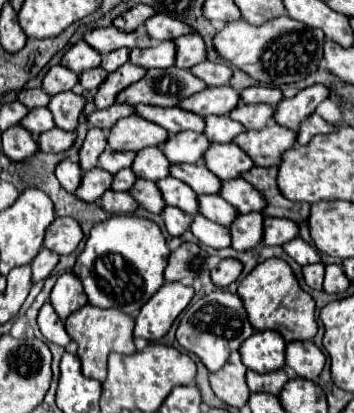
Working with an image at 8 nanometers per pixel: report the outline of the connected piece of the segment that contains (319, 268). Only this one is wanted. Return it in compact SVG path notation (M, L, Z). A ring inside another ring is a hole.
M321 263L303 267L305 283L307 283L311 289L317 289L317 291L321 291L321 289L323 289L323 287L321 287L321 285L323 285L323 269L325 269L325 265L321 265Z

